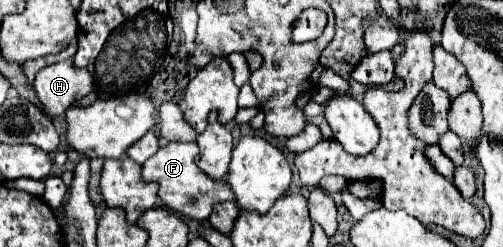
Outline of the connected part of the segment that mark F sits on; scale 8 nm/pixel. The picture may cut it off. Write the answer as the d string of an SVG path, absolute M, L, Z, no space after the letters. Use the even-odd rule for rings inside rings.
M166 143L158 149L156 155L144 161L142 165L142 179L158 183L158 197L162 205L178 215L204 221L212 213L212 207L220 201L234 201L234 193L224 181L214 181L208 175L204 175L196 163L194 157L198 155L196 143Z

